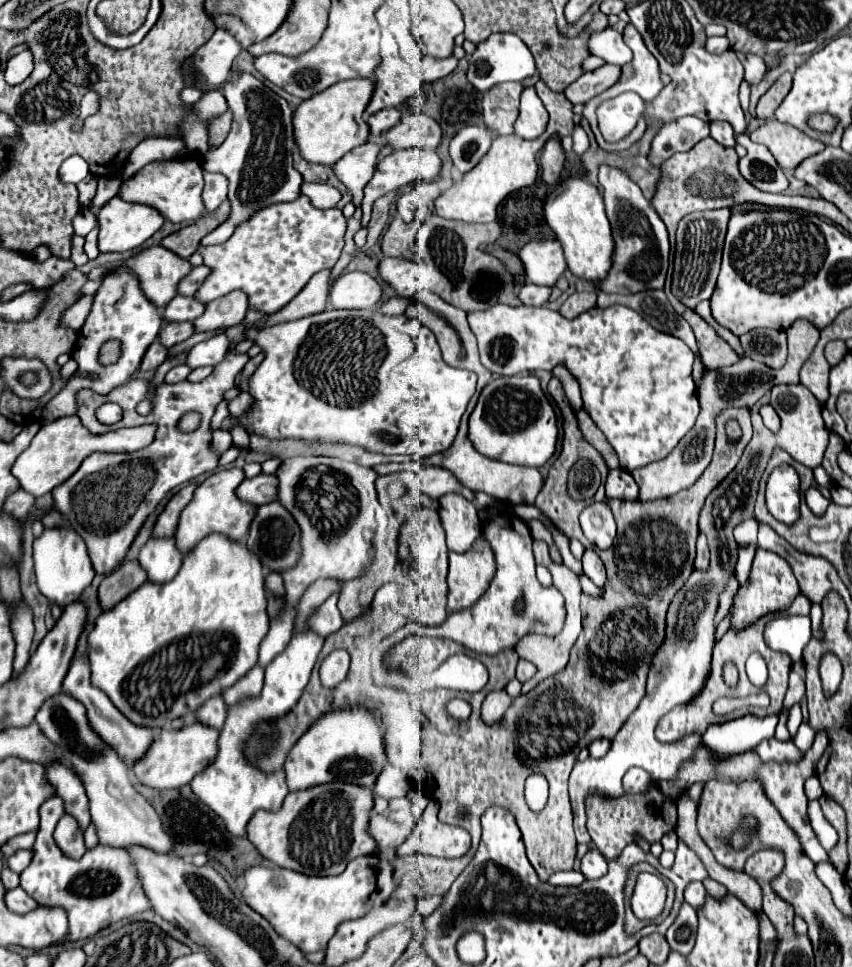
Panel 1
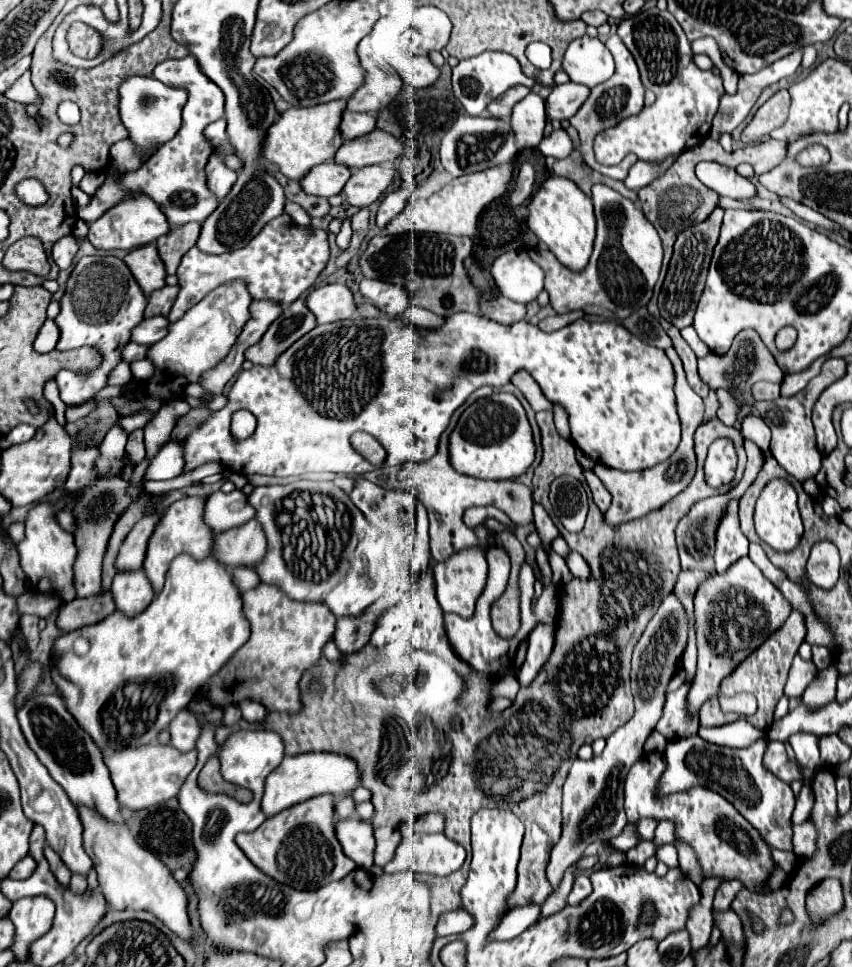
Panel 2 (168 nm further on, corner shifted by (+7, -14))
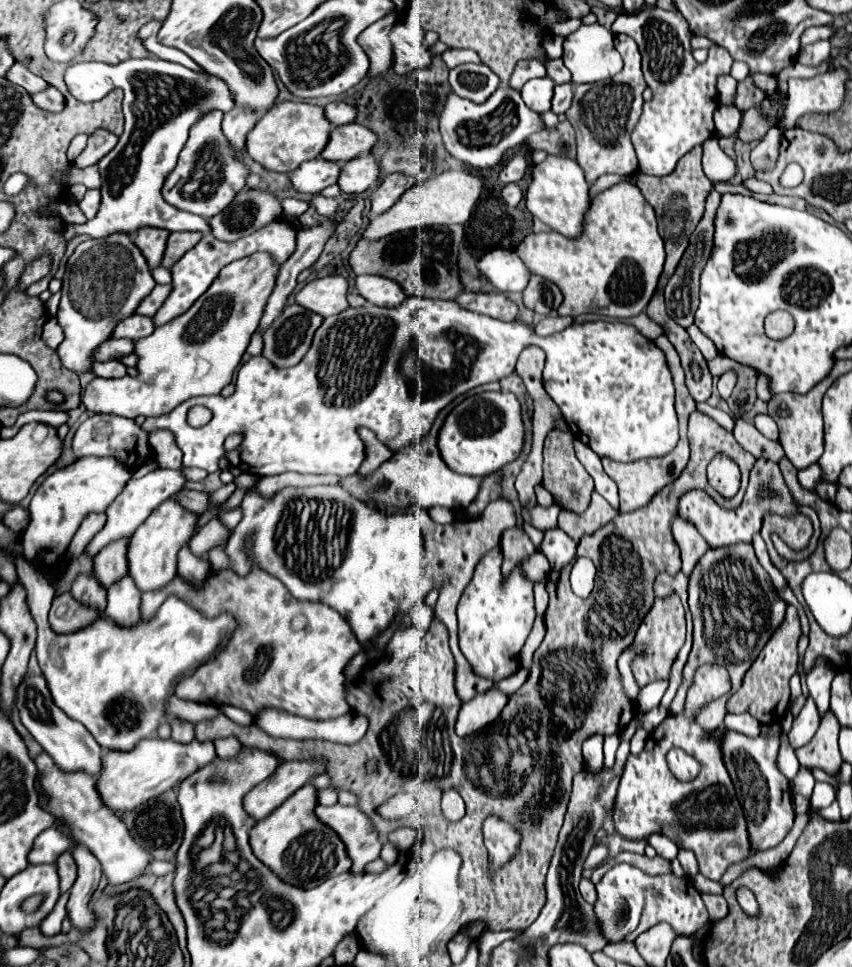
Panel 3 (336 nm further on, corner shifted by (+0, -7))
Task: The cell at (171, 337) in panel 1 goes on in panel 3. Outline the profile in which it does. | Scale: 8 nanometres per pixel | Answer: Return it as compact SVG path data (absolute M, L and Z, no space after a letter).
M109 338L105 344L101 344L95 352L95 362L101 362L101 360L113 360L113 358L123 358L127 354L133 352L133 342L131 340L115 340L115 338Z

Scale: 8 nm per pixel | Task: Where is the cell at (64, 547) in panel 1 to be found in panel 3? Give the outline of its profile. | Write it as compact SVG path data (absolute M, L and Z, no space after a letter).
M97 456L79 458L73 464L49 474L29 504L31 522L23 534L23 556L39 570L51 568L69 548L71 538L79 530L83 518L91 512L105 512L107 506L123 492L131 470L123 468L119 460L107 460Z

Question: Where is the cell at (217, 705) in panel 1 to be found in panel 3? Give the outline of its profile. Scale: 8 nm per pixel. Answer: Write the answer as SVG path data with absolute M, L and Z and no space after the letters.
M173 720L171 722L171 740L187 744L193 740L193 724L189 722L181 722L181 720Z

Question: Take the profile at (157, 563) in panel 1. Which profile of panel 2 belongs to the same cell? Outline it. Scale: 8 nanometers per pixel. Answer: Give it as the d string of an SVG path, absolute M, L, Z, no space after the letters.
M142 569L118 573L112 581L112 593L116 599L116 609L124 611L128 617L142 613L156 595L150 579Z

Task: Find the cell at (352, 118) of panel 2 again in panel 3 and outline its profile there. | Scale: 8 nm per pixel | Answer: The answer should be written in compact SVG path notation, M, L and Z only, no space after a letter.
M331 102L325 106L325 118L333 126L349 124L355 120L355 108L351 108L349 104L343 104L343 102Z

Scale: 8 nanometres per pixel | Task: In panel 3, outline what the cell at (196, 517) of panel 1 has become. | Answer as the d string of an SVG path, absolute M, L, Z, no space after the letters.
M165 500L161 502L155 512L131 534L129 544L127 544L127 566L129 566L129 576L133 578L135 586L141 592L161 588L163 584L171 582L173 576L177 574L177 552L183 544L187 544L193 538L197 516L193 512L187 512L185 508L179 508L175 500Z

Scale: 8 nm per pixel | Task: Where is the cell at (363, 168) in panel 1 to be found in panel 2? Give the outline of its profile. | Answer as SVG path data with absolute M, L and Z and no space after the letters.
M328 161L320 167L314 167L300 183L306 193L320 195L320 197L334 197L342 193L350 175L352 175L350 167L340 165L336 161Z

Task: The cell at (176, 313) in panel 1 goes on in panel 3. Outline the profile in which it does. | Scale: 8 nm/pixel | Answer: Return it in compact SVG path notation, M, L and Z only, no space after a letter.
M135 314L135 316L129 316L127 320L121 320L115 326L111 338L127 338L127 340L135 342L135 340L139 340L143 336L149 336L153 330L155 330L155 326L151 324L151 318Z

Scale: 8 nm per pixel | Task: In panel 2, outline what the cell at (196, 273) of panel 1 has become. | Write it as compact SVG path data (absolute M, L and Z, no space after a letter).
M162 287L158 291L154 291L148 299L148 305L146 305L146 317L154 317L154 315L168 315L172 305L174 305L174 299L178 295L180 287Z

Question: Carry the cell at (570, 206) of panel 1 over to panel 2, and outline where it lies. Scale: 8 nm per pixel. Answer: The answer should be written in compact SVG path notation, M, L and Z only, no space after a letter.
M552 175L542 183L528 207L528 228L556 255L556 259L574 273L586 269L596 237L596 219L590 197L586 197L570 179Z

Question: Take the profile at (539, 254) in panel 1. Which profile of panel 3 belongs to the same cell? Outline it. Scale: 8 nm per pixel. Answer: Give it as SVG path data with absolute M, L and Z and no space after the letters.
M489 250L477 262L477 268L481 276L485 276L499 292L523 292L527 286L529 270L519 260L519 256L515 256L515 250Z

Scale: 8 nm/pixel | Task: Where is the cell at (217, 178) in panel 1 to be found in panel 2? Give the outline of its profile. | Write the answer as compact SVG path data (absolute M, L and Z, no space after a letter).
M212 155L206 165L206 183L218 201L222 201L228 195L234 181L236 181L236 173L224 167L224 163L216 155Z

